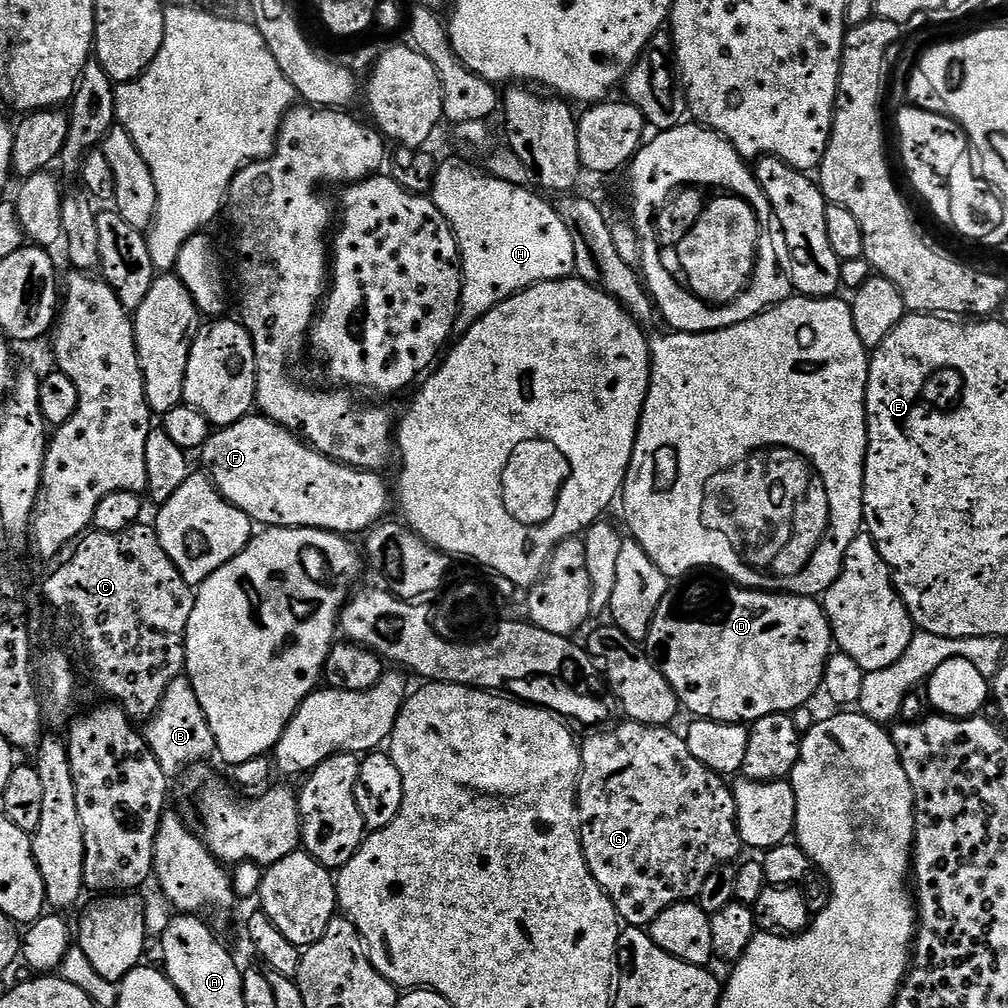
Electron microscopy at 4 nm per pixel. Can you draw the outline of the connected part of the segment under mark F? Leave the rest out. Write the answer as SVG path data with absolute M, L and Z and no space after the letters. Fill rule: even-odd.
M249 414L238 422L217 427L203 448L199 449L198 456L214 487L260 526L317 528L352 538L355 532L367 533L368 529L381 523L387 517L384 515L388 512L388 503L394 500L390 484L380 477L383 475L379 471L339 464L329 456L323 456L297 433L259 414Z

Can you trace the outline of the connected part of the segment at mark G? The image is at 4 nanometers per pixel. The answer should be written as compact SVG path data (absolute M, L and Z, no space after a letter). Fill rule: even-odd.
M625 723L582 740L576 814L580 845L594 882L602 886L627 927L647 929L662 910L695 901L702 882L710 878L714 869L733 863L735 856L742 852L742 845L729 781L702 766L690 754L690 746L686 746L679 731L671 732L673 729L668 726Z

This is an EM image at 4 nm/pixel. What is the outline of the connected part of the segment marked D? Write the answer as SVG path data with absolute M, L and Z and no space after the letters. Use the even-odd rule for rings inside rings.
M684 584L671 598L665 598L658 606L654 622L648 631L646 641L646 652L651 657L653 663L665 676L666 682L670 684L677 694L679 703L689 708L696 718L705 720L721 720L731 724L744 724L758 718L766 718L766 714L778 714L779 712L793 713L797 708L803 708L809 703L808 699L820 692L824 683L824 668L830 656L834 652L834 641L832 638L832 627L828 624L828 615L824 612L824 605L819 599L811 596L793 596L782 592L769 592L767 590L757 590L745 588L743 586L732 586L728 592L728 597L724 600L724 605L720 608L720 588L716 584Z

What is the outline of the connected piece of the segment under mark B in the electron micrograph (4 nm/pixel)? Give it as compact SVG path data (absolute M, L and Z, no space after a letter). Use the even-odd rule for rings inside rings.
M182 674L170 682L162 702L156 713L142 728L144 741L150 746L154 758L158 758L158 766L169 778L176 778L179 772L187 770L191 764L204 760L216 752L214 734L210 734L210 722L206 722L206 714L202 714L202 706L198 706L198 694L194 694L194 686Z

